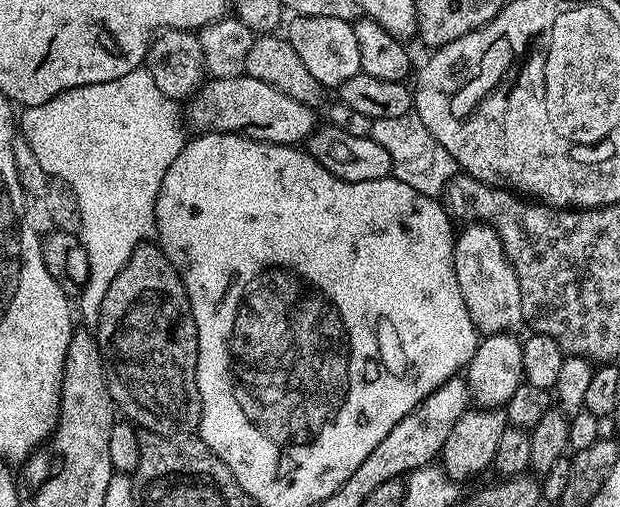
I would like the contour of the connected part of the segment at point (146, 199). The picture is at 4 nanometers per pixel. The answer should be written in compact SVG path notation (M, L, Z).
M140 67L111 82L88 84L61 92L55 98L34 108L26 108L20 113L19 132L31 146L31 154L35 154L39 166L43 166L46 174L54 181L67 185L79 202L79 235L87 250L89 263L89 277L79 297L79 316L89 323L86 325L96 325L107 286L111 286L119 270L127 266L133 251L154 235L157 223L155 202L163 174L167 174L171 162L179 158L187 143L187 135L181 129L183 116L182 113L181 116L177 113L177 108L178 105L168 100L163 90L159 90L149 71Z

